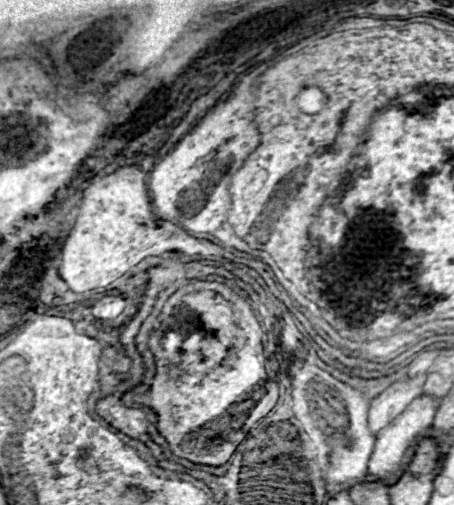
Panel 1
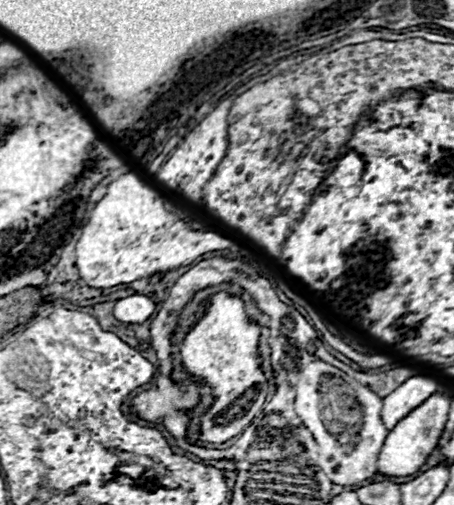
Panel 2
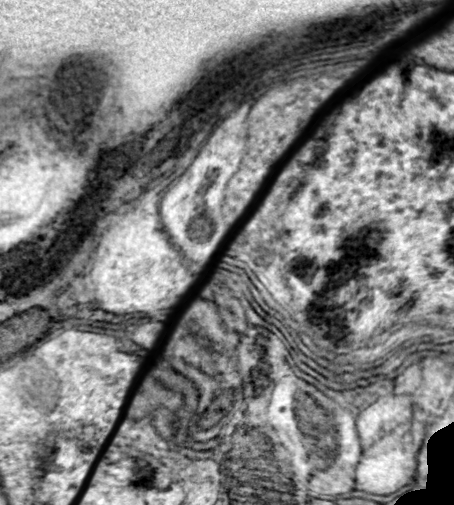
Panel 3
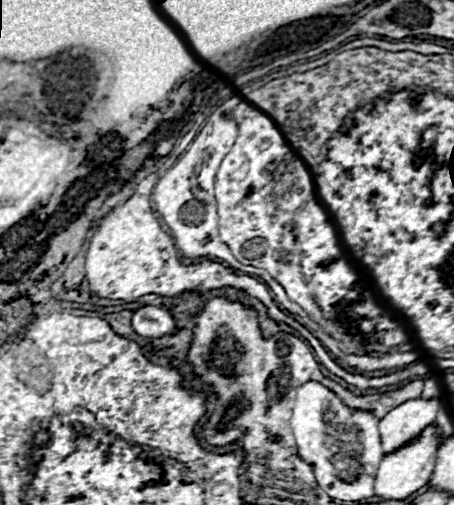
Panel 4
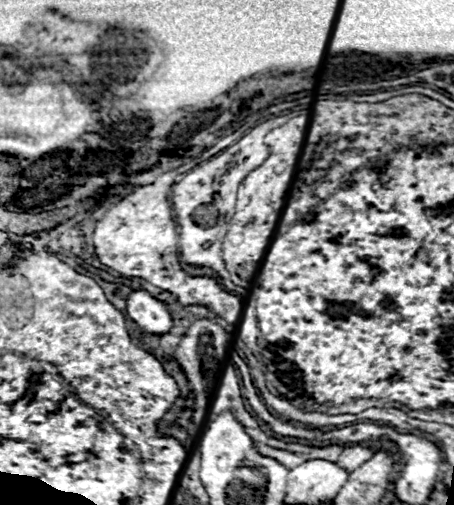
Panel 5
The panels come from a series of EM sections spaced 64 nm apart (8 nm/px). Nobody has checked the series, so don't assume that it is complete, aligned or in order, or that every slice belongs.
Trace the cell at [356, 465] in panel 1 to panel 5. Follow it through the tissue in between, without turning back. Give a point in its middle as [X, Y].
[247, 487]

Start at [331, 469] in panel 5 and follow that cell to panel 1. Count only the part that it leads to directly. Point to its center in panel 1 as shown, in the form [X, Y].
[383, 410]

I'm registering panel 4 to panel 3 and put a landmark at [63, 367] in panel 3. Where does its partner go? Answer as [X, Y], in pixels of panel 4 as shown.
[51, 352]

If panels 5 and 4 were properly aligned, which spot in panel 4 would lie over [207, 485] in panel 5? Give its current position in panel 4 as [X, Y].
[307, 471]

